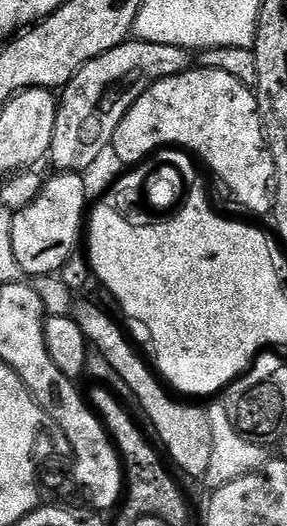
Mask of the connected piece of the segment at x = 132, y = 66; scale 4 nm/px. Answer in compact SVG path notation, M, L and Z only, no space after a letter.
M137 40L121 42L116 48L96 56L96 60L84 64L74 73L72 80L61 87L48 162L58 172L86 172L105 150L107 153L120 120L124 120L135 100L152 84L182 74L191 66L191 51L172 44Z

